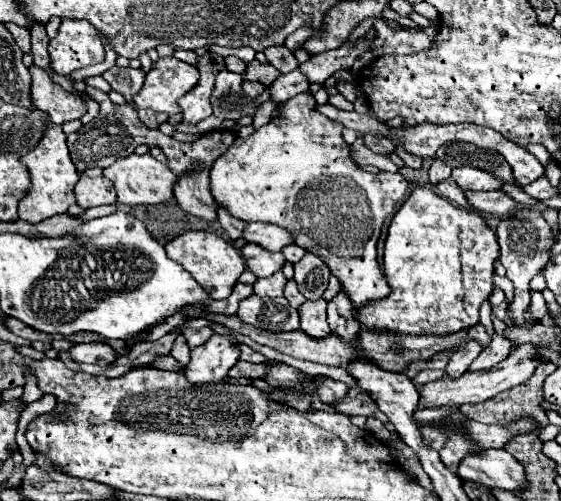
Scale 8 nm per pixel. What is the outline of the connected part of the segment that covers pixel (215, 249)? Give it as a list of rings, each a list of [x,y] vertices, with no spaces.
[[[193,230],[185,232],[177,238],[173,238],[171,242],[167,242],[165,250],[167,250],[167,256],[171,260],[179,262],[201,284],[201,288],[205,288],[205,292],[213,300],[227,298],[231,294],[233,284],[245,270],[245,260],[239,254],[239,250],[233,244],[225,242],[221,236],[211,234],[211,232],[193,232]]]

